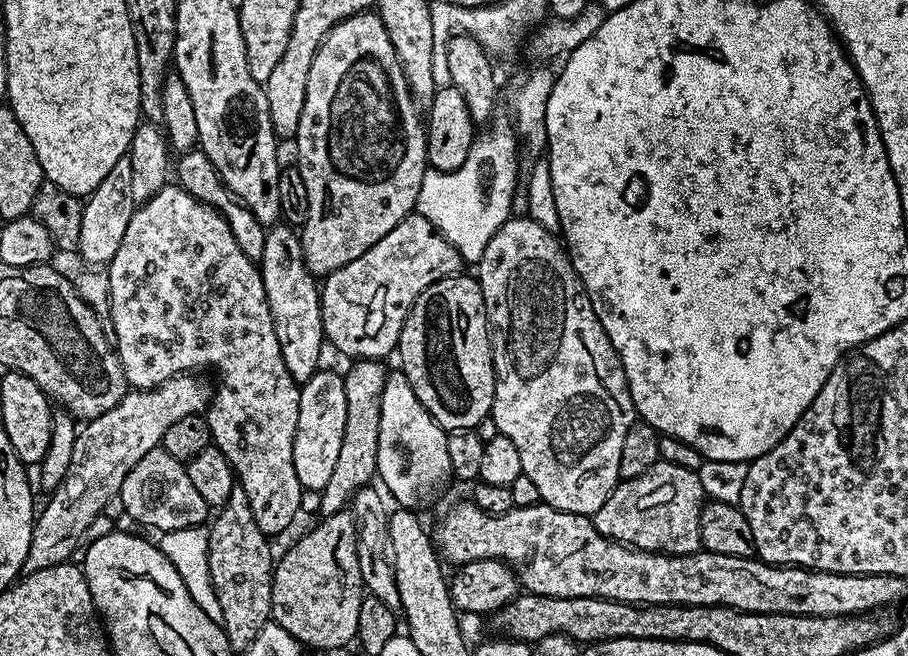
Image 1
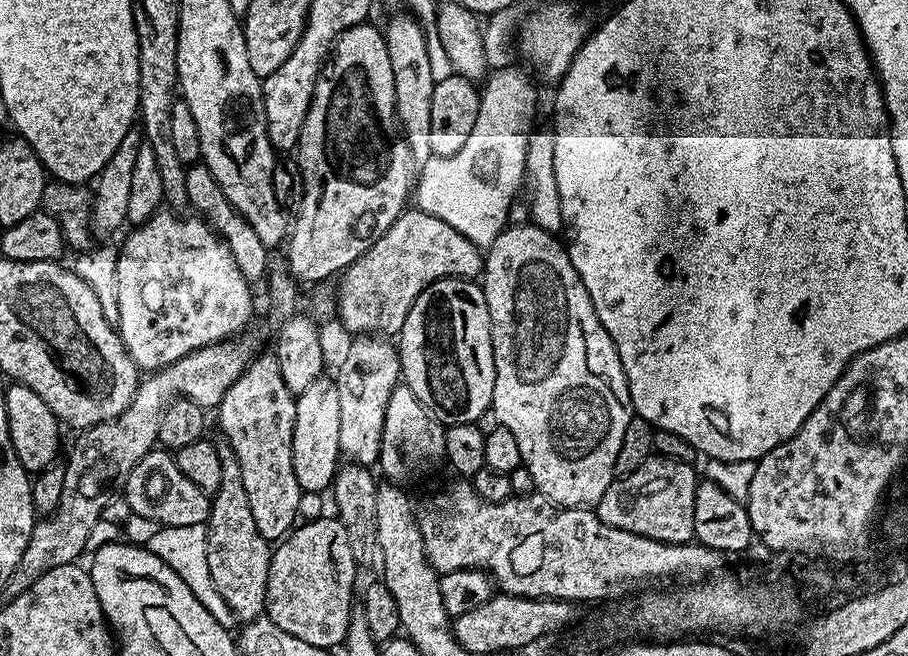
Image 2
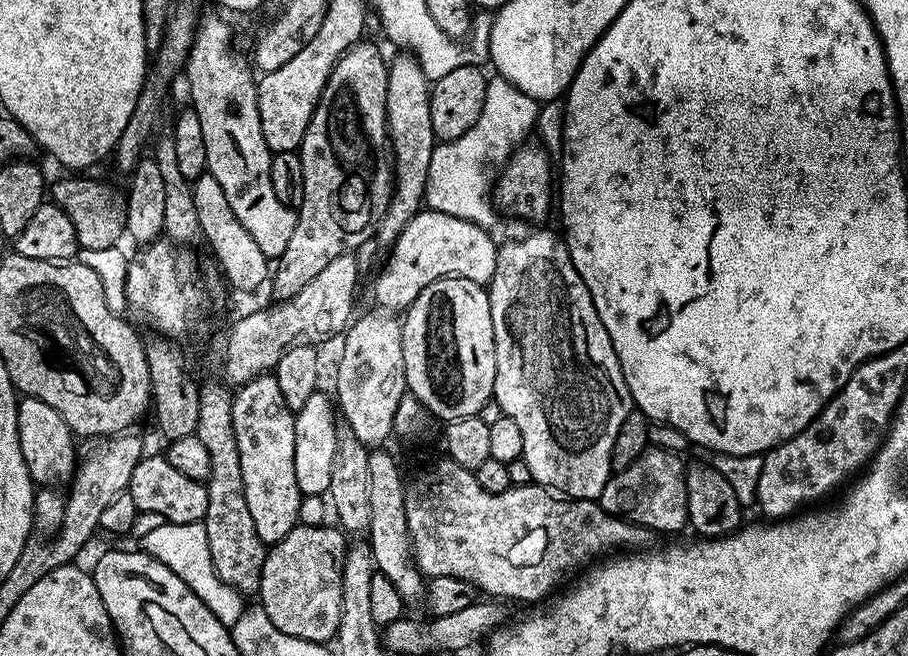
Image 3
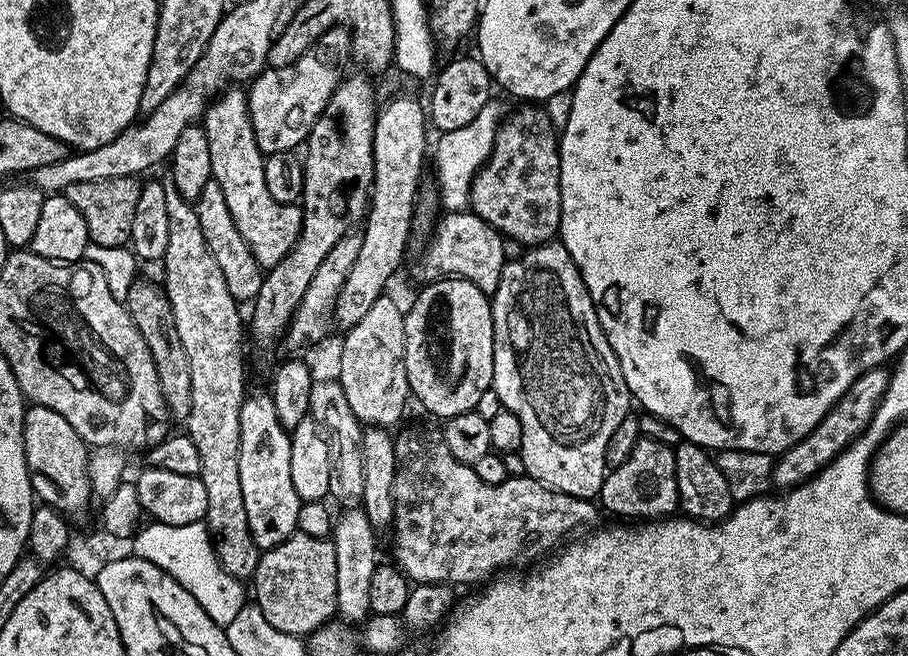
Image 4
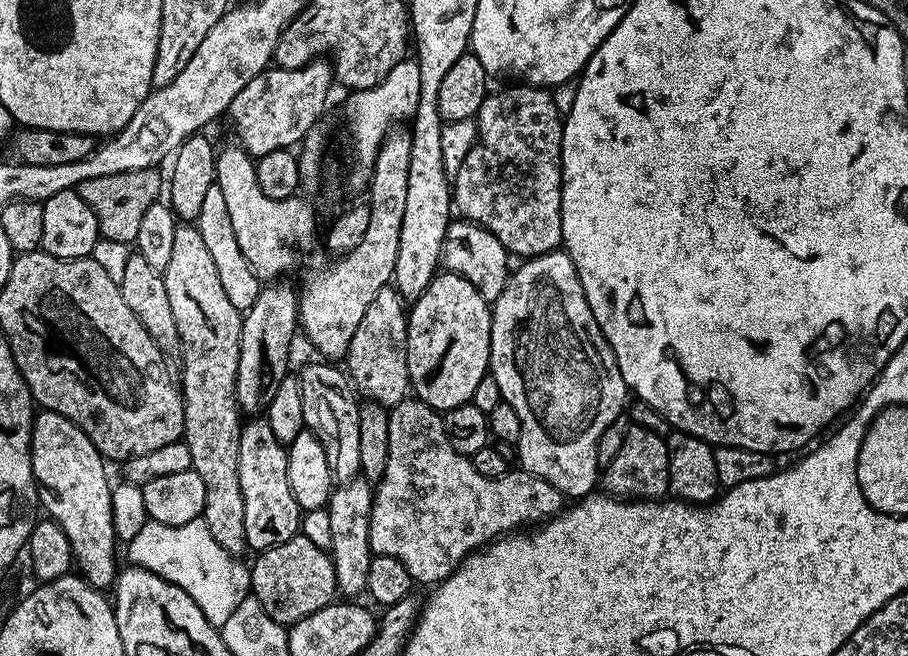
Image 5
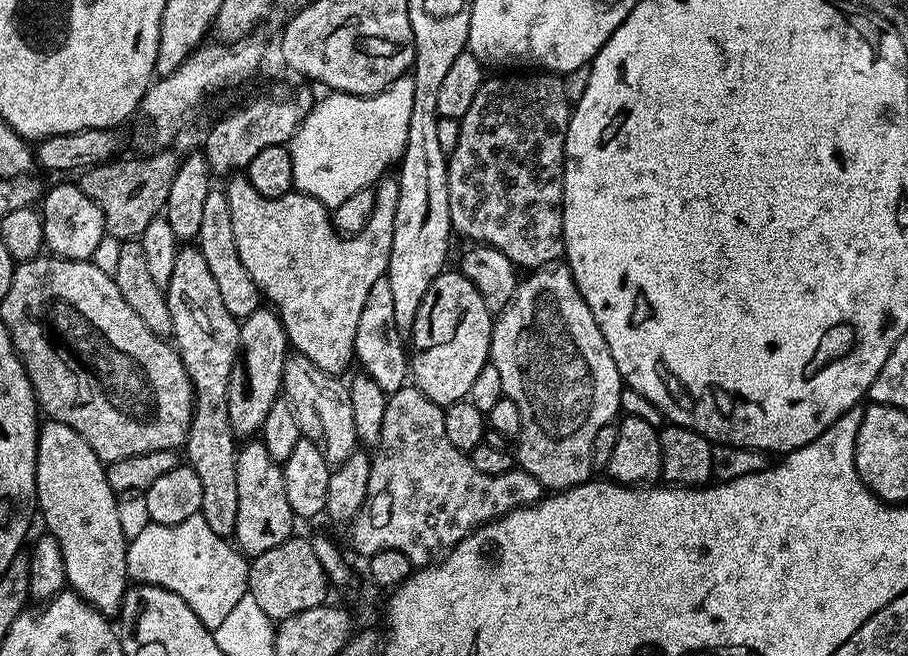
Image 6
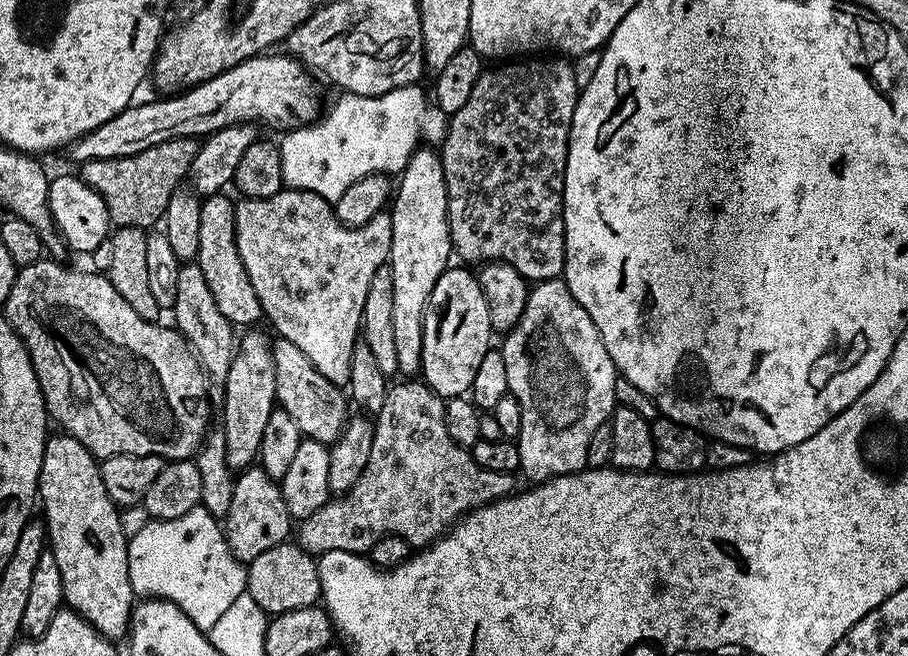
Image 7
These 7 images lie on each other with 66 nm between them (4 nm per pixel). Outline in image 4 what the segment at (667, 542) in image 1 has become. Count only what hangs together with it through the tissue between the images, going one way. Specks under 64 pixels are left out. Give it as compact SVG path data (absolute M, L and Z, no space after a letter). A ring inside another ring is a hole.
M639 440L634 450L630 450L630 458L605 475L598 497L599 507L613 512L616 515L613 517L635 518L640 522L671 517L680 507L678 478L674 470L675 453L675 447L660 441Z

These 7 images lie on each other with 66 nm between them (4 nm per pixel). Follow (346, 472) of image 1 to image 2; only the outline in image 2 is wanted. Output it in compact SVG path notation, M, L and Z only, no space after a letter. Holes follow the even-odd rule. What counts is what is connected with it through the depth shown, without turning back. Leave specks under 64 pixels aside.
M360 334L353 339L349 354L335 373L341 402L340 450L345 461L361 466L372 466L380 459L382 426L386 426L386 406L390 394L401 383L400 354L395 343L376 334Z

